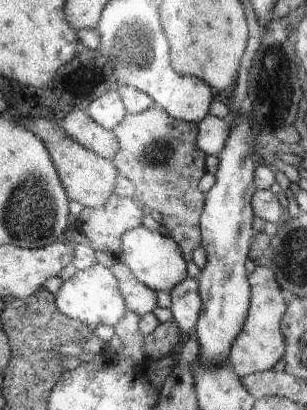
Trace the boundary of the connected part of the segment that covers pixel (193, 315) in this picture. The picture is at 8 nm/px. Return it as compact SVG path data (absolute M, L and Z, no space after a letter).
M187 277L169 294L172 301L172 321L177 326L179 334L186 338L194 333L202 308L197 280Z

